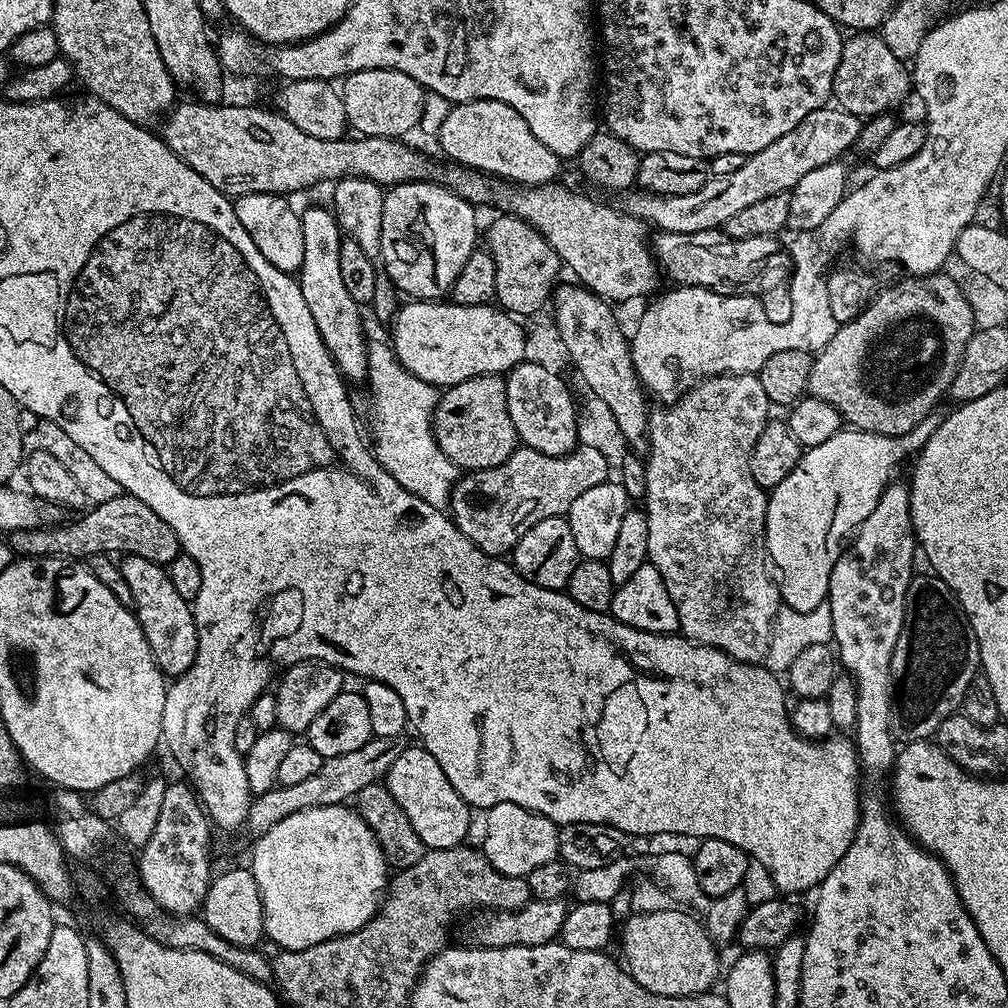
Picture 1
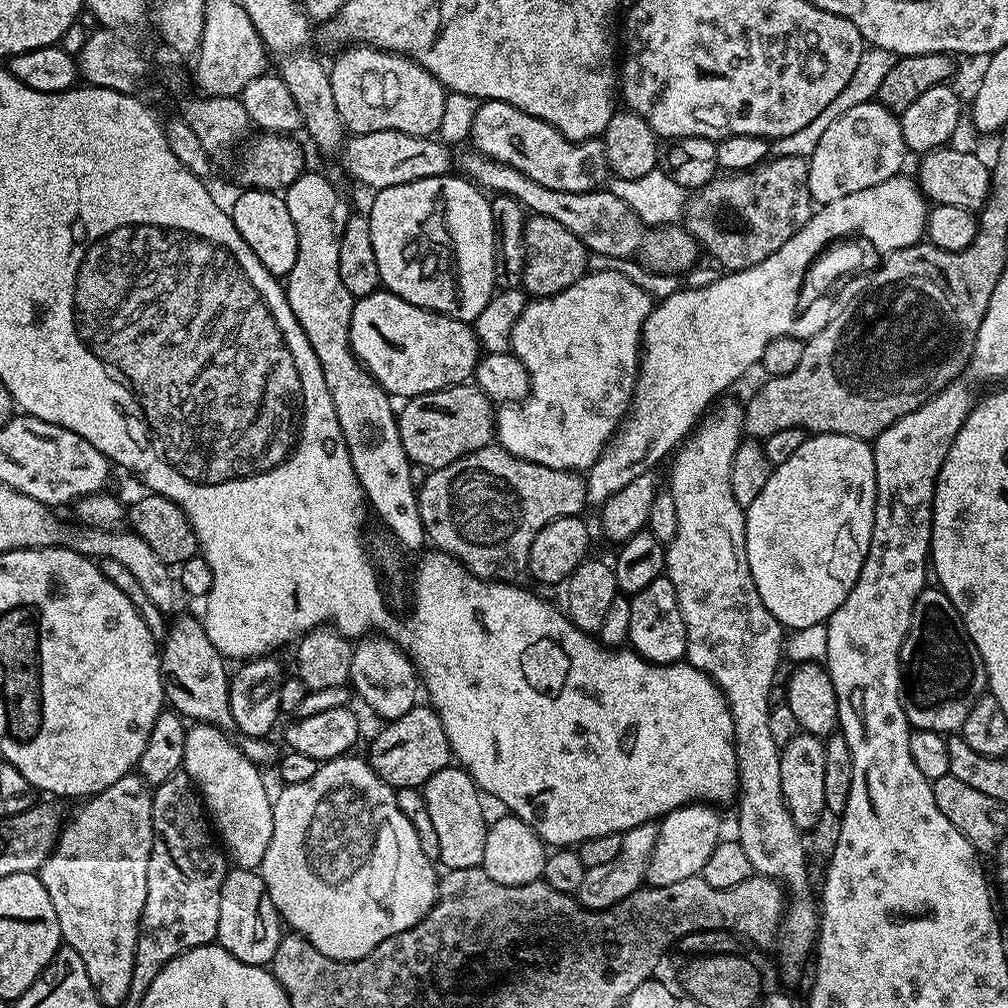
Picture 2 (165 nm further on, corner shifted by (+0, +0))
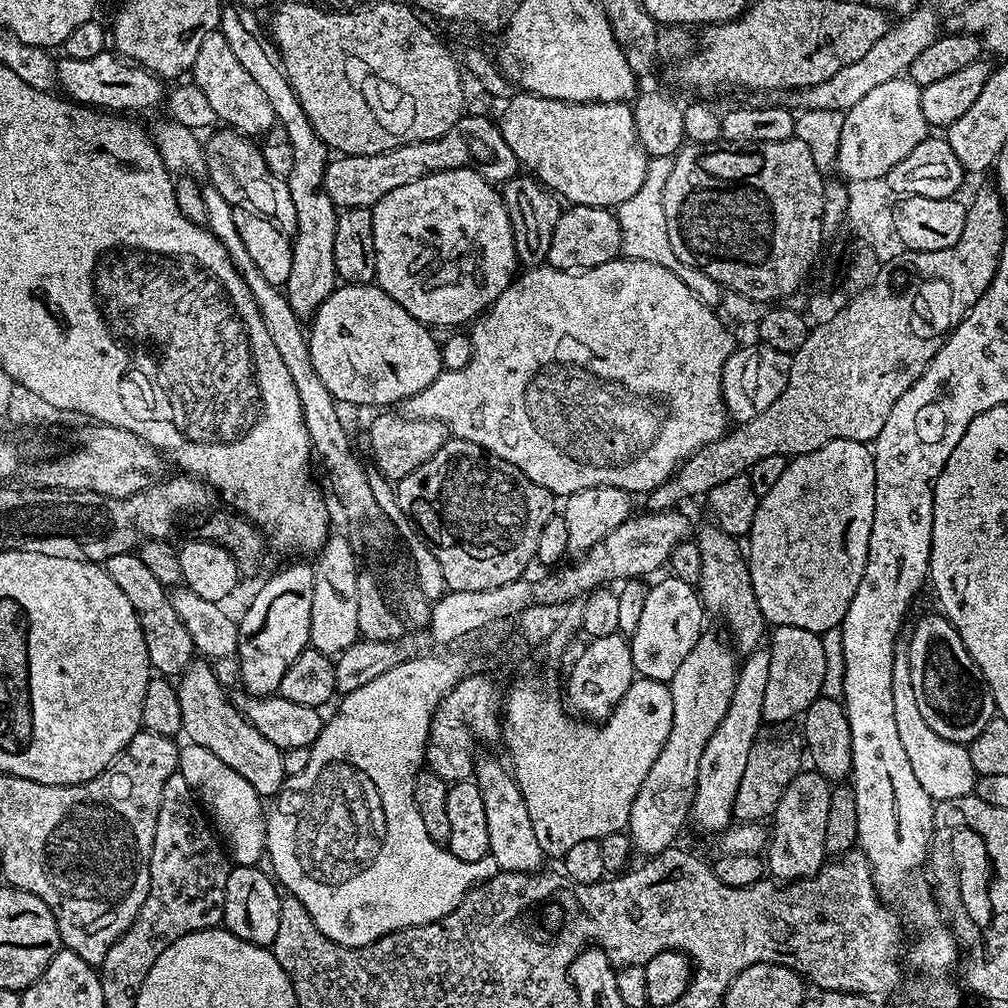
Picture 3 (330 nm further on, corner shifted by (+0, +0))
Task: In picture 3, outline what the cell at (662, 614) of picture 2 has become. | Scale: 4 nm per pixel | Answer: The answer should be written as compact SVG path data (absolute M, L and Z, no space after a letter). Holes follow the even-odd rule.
M671 574L665 575L665 580L658 581L656 585L653 583L646 594L637 629L630 635L633 669L643 679L670 682L686 654L690 654L699 642L704 619L705 610L693 585Z

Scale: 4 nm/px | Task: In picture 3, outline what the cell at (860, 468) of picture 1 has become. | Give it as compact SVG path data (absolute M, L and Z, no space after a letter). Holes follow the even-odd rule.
M835 440L826 442L813 452L801 452L800 455L789 459L786 470L782 470L782 478L770 486L764 496L759 497L754 520L746 537L746 559L750 582L754 586L754 598L758 602L758 610L762 610L765 621L772 626L796 626L803 630L829 632L832 628L839 628L844 620L846 610L850 606L850 598L854 598L854 590L858 590L858 582L862 582L862 570L868 561L868 547L870 546L870 530L874 526L874 458L869 445L849 440Z

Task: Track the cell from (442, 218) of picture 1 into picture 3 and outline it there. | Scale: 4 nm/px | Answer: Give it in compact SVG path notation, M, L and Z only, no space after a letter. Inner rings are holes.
M469 168L432 172L426 178L418 178L418 182L406 182L406 186L390 190L390 194L373 204L371 210L376 251L375 283L390 294L398 306L426 325L467 325L475 321L481 313L491 309L492 303L517 275L518 261L504 197L497 185Z

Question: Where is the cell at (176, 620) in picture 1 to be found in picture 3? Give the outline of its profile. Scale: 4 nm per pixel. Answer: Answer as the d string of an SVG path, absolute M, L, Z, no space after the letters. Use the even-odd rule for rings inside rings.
M196 658L185 663L175 681L178 706L182 706L182 732L191 743L206 746L210 754L218 754L230 770L242 774L261 798L275 797L284 787L284 752L259 732L239 707L228 701L224 688L207 659Z

